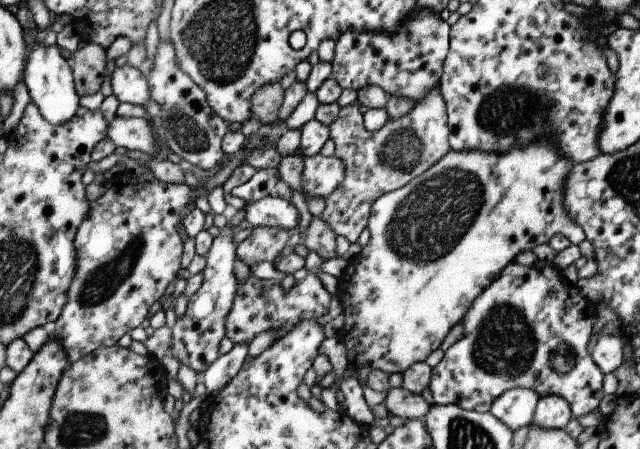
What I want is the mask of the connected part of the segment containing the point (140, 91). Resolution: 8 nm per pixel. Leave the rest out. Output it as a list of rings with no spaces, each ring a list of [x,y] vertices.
[[[127,64],[115,67],[109,75],[113,96],[120,103],[142,106],[150,99],[146,78]]]

